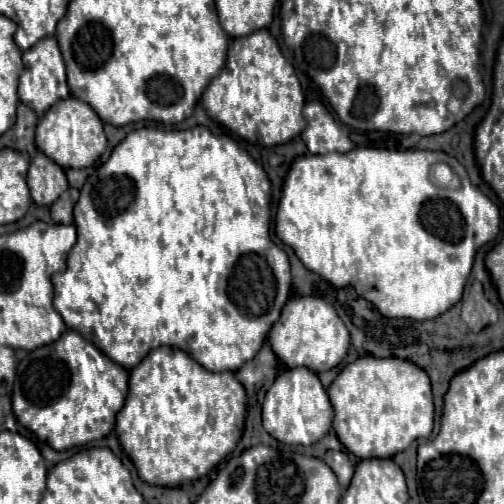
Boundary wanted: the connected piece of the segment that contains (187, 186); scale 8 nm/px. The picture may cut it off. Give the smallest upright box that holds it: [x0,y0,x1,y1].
[51,127,291,373]

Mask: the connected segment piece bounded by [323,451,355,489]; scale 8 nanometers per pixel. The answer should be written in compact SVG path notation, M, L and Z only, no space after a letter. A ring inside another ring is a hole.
M327 451L325 457L323 457L323 461L333 469L333 473L337 475L341 487L347 489L347 485L351 483L353 471L355 471L353 459L345 451Z

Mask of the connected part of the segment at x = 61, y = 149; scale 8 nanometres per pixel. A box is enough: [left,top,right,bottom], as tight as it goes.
[35,97,107,169]

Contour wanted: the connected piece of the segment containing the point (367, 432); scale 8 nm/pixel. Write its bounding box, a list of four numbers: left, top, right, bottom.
[327,357,433,459]

